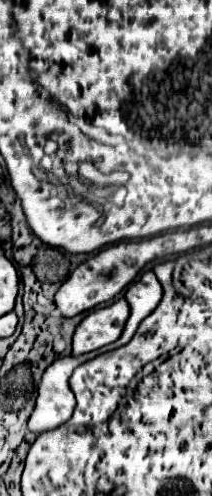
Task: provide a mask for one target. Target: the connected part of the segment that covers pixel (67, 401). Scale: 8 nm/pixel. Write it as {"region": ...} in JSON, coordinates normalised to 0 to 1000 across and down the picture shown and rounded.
{"region":[[[458,708],[401,716],[325,716],[269,724],[250,736],[222,740],[203,764],[175,784],[175,817],[137,841],[137,869],[165,877],[288,861],[354,825],[354,796],[325,780],[325,760],[354,740],[382,732],[458,720]]]}

